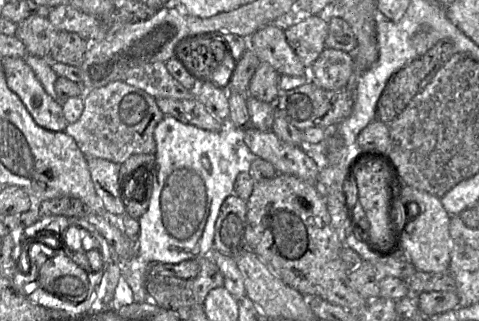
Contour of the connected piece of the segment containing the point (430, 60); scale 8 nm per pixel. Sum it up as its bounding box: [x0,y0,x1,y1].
[376,39,453,125]

